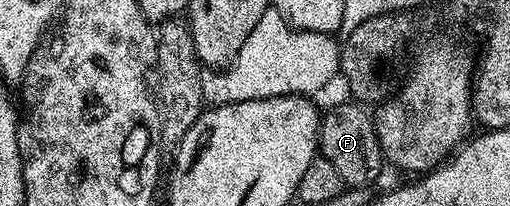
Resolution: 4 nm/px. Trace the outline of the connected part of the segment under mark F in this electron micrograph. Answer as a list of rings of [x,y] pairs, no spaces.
[[[334,104],[323,111],[318,126],[318,147],[320,154],[336,166],[343,185],[351,188],[370,186],[370,183],[382,172],[384,157],[378,135],[374,129],[373,115],[358,104]]]

